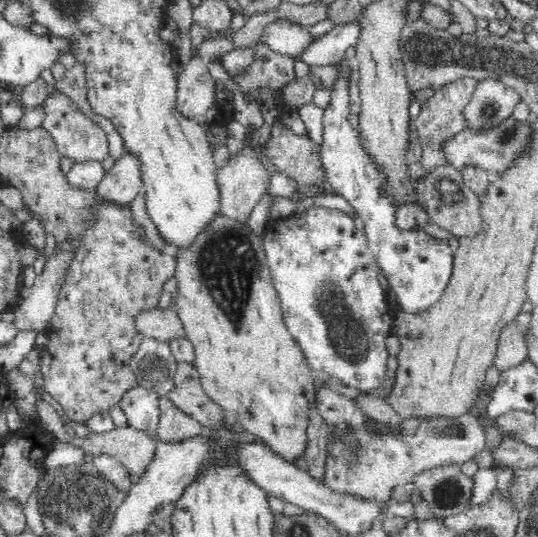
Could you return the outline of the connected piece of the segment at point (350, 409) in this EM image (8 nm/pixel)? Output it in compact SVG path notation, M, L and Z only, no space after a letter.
M321 388L316 391L317 407L328 425L347 423L357 414L357 407L349 398L337 394L335 390Z

